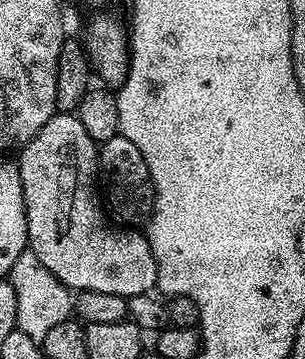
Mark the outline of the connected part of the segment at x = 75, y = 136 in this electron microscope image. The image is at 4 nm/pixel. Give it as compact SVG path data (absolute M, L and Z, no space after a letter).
M54 113L47 121L47 125L43 125L43 129L39 129L37 136L20 148L19 155L21 155L21 159L19 158L19 166L21 180L23 181L23 201L25 202L25 212L27 213L28 250L33 251L35 257L39 257L39 261L43 261L43 265L47 265L47 269L51 269L51 273L55 273L55 277L59 277L59 281L64 287L70 288L74 292L115 293L116 295L122 295L125 300L128 300L133 295L150 294L157 285L155 253L151 253L151 245L142 232L140 235L137 231L128 231L130 228L125 225L116 227L115 224L109 223L108 217L105 216L105 211L101 208L100 201L97 200L97 193L99 197L98 148L98 143L91 137L87 137L87 129L83 129L83 125L79 125L76 114L73 113Z

